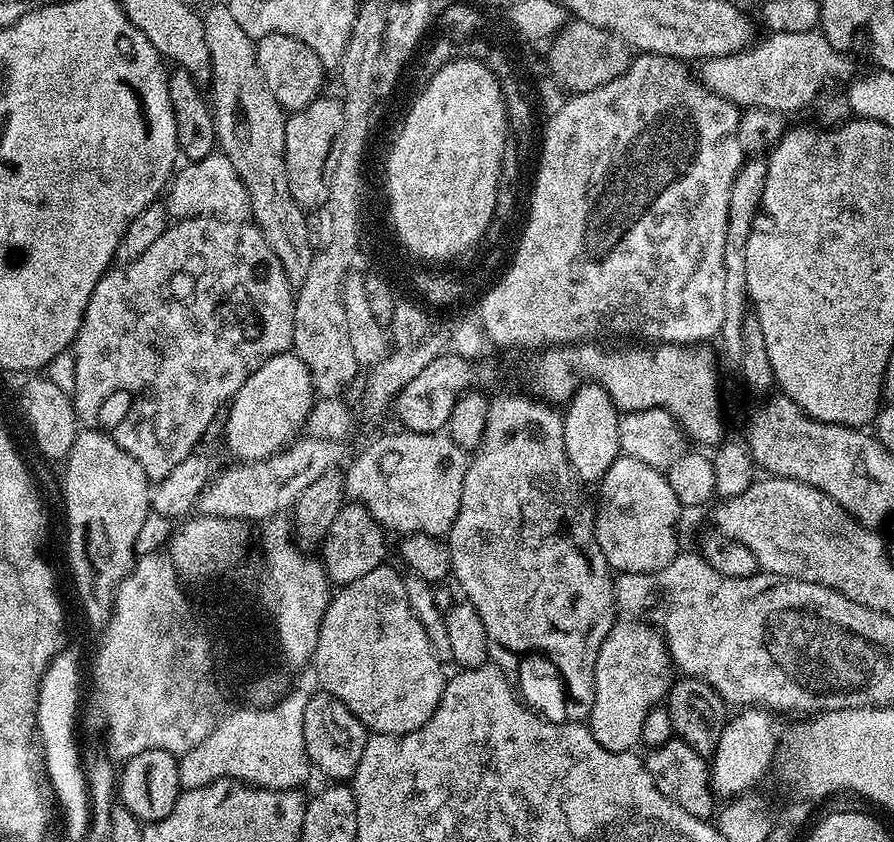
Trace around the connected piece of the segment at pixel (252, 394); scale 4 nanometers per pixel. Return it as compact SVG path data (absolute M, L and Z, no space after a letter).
M289 350L262 362L250 378L238 390L238 394L233 396L230 405L227 407L229 412L229 421L226 424L223 439L226 444L232 447L232 452L240 462L251 462L254 460L265 460L270 458L281 448L287 448L301 435L306 418L310 414L314 403L314 389L310 370L306 370L306 362L298 358L296 353Z

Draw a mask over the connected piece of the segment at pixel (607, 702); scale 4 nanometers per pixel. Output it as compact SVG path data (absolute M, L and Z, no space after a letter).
M632 618L625 620L628 620L625 624L617 622L612 625L606 642L602 642L598 650L596 697L590 717L590 727L596 741L606 746L606 750L615 752L630 752L640 744L642 722L646 722L646 714L650 714L650 710L657 707L667 697L674 683L674 675L672 676L674 663L663 635L647 622L637 622Z

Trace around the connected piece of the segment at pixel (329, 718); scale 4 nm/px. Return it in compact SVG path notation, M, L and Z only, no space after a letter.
M316 690L309 695L306 702L306 714L302 714L302 734L306 742L306 754L309 765L316 768L327 779L332 782L351 781L352 775L358 770L358 762L362 762L362 750L366 750L366 742L369 738L369 731L364 727L362 721L344 705L338 698L323 690Z

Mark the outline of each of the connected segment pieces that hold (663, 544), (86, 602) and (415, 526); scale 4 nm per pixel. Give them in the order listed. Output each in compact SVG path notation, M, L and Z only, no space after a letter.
M620 455L610 470L599 481L600 501L595 501L596 541L602 546L602 554L606 554L606 562L613 573L629 572L630 574L646 574L654 570L662 570L681 551L682 545L676 541L676 523L680 520L682 506L678 498L674 498L674 490L670 490L667 475L654 466L646 466L646 462L638 462L638 458Z
M80 430L77 431L76 441L70 450L68 459L63 461L64 468L64 516L68 519L68 534L66 533L67 545L67 567L70 569L71 579L76 579L75 595L83 599L80 606L82 612L88 615L90 623L96 627L96 630L103 629L108 623L108 619L112 616L112 607L116 601L116 591L118 586L128 576L132 565L136 563L138 557L136 555L136 543L138 542L138 533L142 530L142 525L145 524L148 513L152 511L152 488L150 482L146 478L146 470L142 470L142 466L135 458L126 450L122 450L122 446L118 446L118 442L114 442L111 435L104 430Z
M399 431L378 437L373 444L366 445L357 454L352 465L347 465L344 472L345 497L349 501L366 506L366 510L370 510L380 527L389 533L417 532L437 538L447 537L458 514L458 506L462 502L462 478L468 469L469 457L447 434Z

